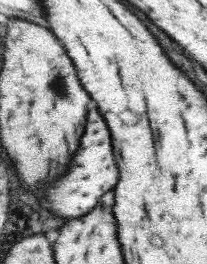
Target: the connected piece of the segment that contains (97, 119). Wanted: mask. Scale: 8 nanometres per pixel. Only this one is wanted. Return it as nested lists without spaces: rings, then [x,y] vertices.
[[[93,105],[87,116],[87,128],[83,140],[80,141],[80,150],[76,152],[76,157],[72,157],[71,168],[68,173],[60,175],[60,180],[52,181],[50,187],[44,191],[44,196],[40,197],[50,202],[49,213],[54,217],[76,219],[98,207],[102,196],[115,190],[120,177],[110,126],[100,110]]]

